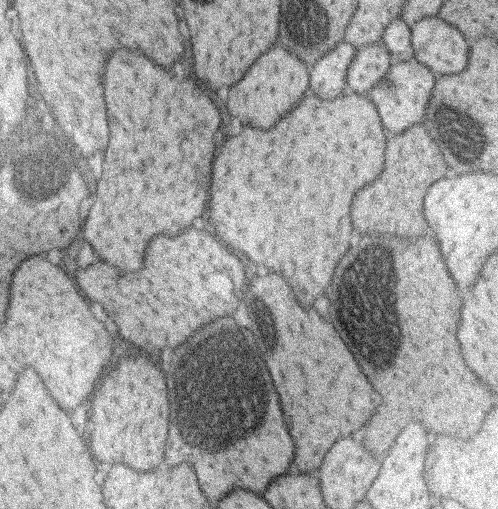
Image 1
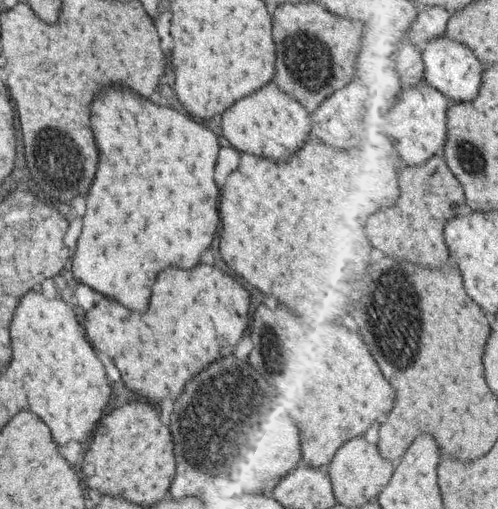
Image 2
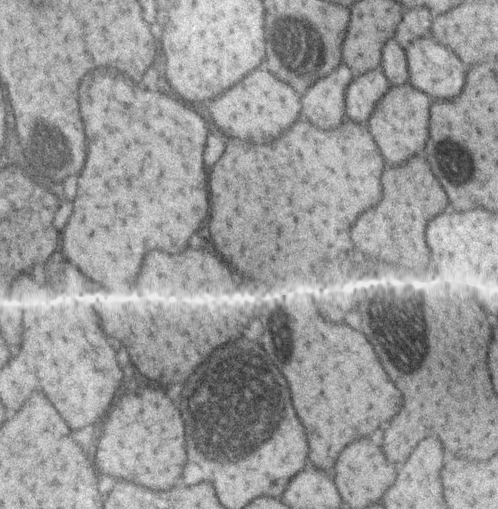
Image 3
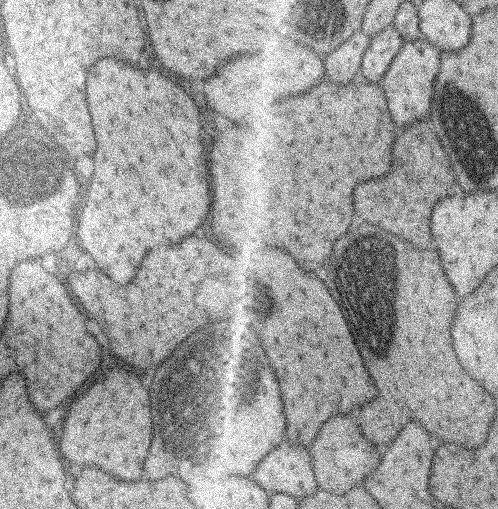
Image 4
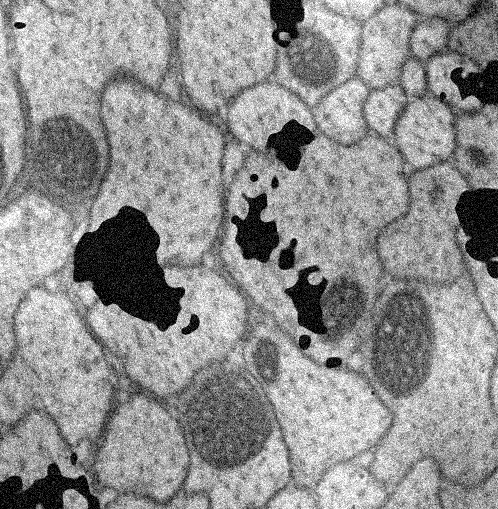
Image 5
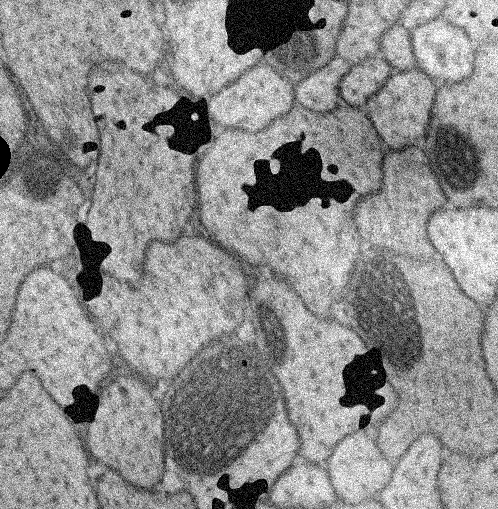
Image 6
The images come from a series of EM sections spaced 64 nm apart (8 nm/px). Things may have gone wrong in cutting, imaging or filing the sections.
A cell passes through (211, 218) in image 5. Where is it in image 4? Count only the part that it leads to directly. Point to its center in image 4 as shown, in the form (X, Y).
(148, 140)

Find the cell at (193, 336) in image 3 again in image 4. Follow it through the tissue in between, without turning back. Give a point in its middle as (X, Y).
(181, 287)

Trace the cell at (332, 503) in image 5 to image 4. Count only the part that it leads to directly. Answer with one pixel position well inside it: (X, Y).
(342, 456)

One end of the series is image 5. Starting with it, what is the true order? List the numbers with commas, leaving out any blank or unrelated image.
5, 2, 3, 6, 1, 4

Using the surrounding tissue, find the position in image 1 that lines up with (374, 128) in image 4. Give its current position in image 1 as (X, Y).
(363, 127)

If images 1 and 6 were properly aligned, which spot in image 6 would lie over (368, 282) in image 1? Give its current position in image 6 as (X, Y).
(378, 283)

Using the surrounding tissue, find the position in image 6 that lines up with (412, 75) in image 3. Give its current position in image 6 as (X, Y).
(421, 66)

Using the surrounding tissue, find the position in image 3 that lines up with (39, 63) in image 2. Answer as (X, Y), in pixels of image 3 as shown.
(31, 54)

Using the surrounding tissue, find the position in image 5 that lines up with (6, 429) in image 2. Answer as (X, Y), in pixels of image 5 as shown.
(14, 420)

